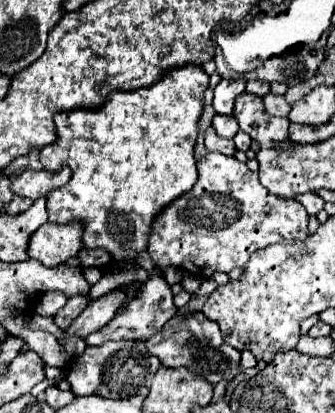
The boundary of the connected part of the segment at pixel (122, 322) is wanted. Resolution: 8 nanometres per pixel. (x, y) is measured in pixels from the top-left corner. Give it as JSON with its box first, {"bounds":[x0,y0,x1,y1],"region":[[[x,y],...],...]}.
{"bounds":[86,255,176,345],"region":[[[140,255],[136,259],[136,263],[140,263],[141,268],[150,271],[152,277],[146,283],[142,283],[138,295],[128,303],[128,307],[124,309],[122,315],[114,317],[100,331],[94,331],[92,335],[86,337],[86,345],[100,345],[106,341],[126,341],[126,339],[148,339],[150,335],[160,331],[164,327],[164,323],[176,313],[176,305],[172,303],[172,291],[170,291],[168,283],[164,281],[164,277],[154,269],[150,255]]]}

